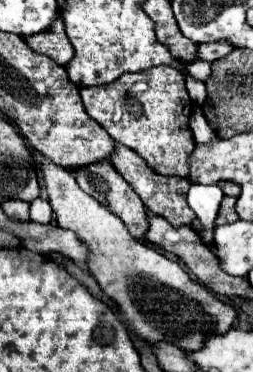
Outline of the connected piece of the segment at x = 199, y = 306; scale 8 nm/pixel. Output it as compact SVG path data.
M44 162L42 172L44 172L50 206L58 216L58 226L72 230L78 236L78 240L88 248L86 264L88 264L90 274L96 278L96 282L100 284L104 294L110 296L120 306L126 322L140 338L148 340L150 344L166 340L186 352L194 352L204 346L206 336L228 332L228 328L236 320L236 310L232 306L220 302L218 298L212 298L212 292L208 292L204 286L192 282L188 278L188 274L180 268L178 262L168 260L166 256L156 252L152 246L142 244L134 236L130 236L130 232L126 230L124 222L118 216L108 212L108 208L104 208L100 202L96 202L92 196L88 196L84 190L80 190L72 172L68 172L52 162Z

